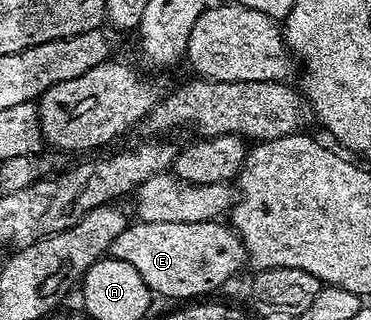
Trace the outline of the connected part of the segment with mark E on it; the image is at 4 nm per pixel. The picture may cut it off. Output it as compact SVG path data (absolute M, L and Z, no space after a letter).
M140 221L130 222L129 226L125 227L123 233L119 233L119 237L115 237L115 241L111 241L108 249L108 254L112 258L119 261L127 261L127 265L133 266L134 269L139 269L139 277L143 277L143 281L149 287L150 292L154 296L162 295L165 299L185 299L181 301L197 301L202 297L209 297L212 291L217 291L241 266L246 266L247 256L245 253L245 246L241 244L241 239L237 232L233 230L232 226L226 225L224 222L214 221L211 223L180 223L179 221L147 221L142 223Z

